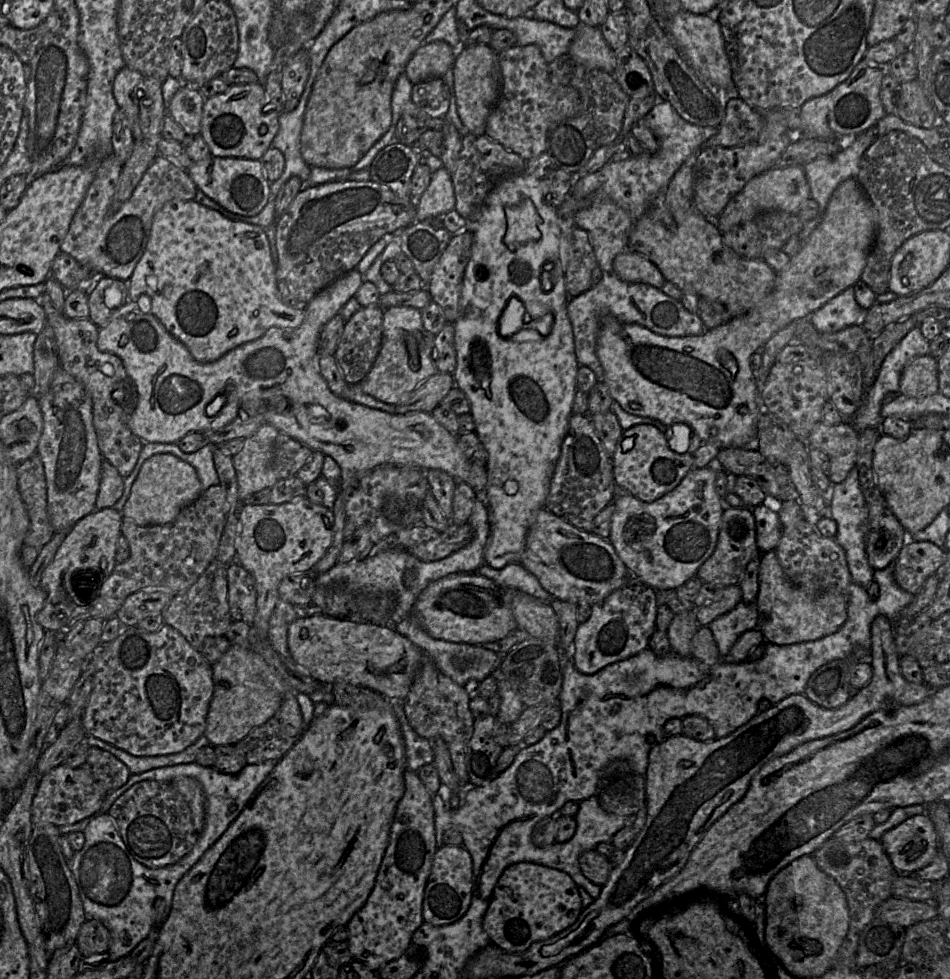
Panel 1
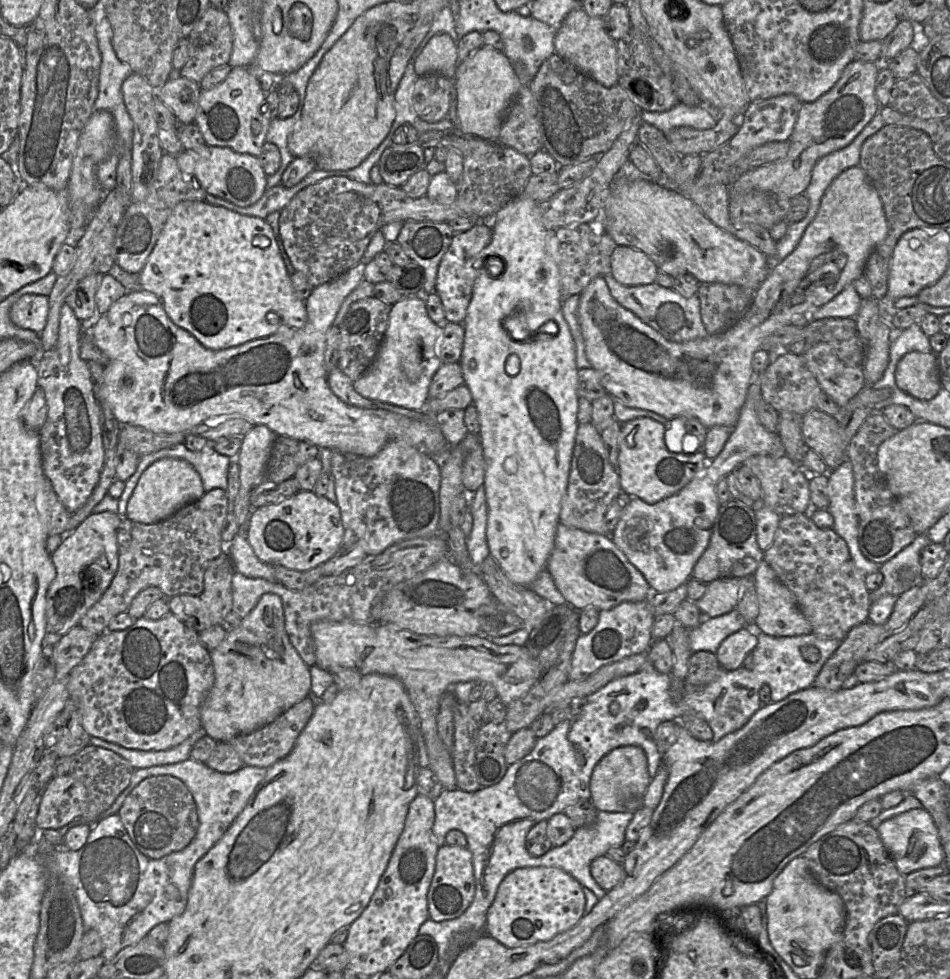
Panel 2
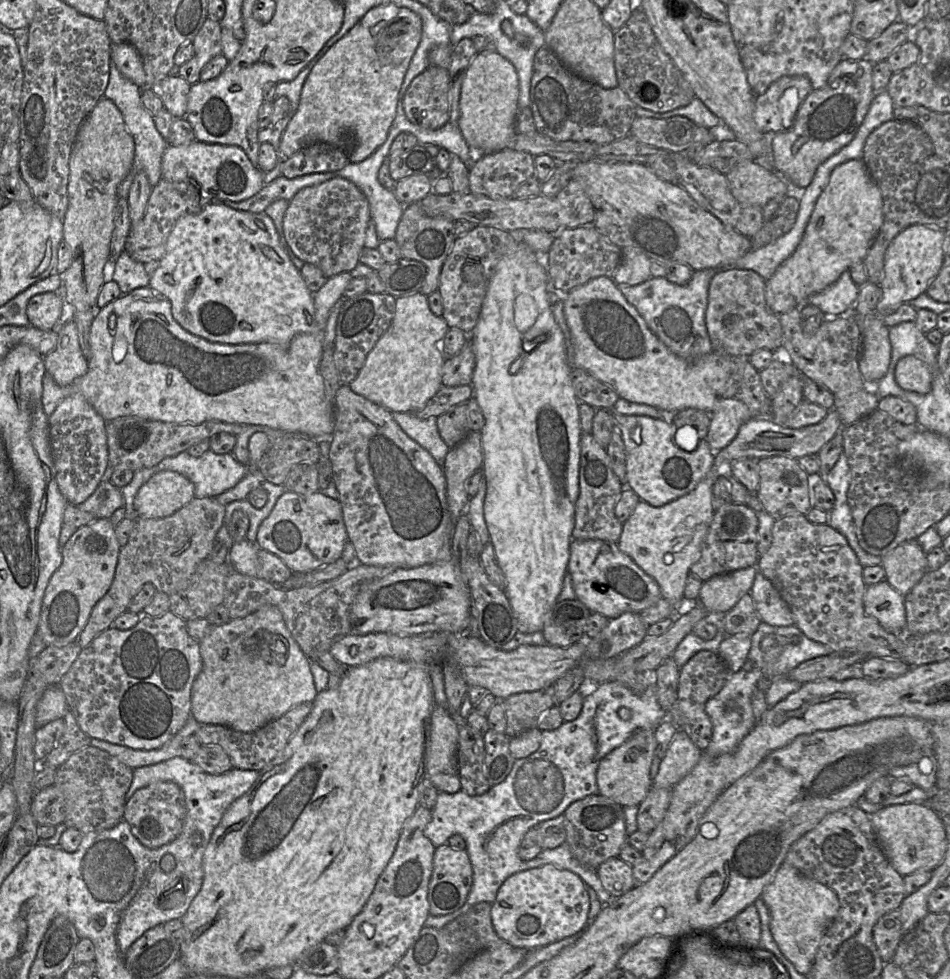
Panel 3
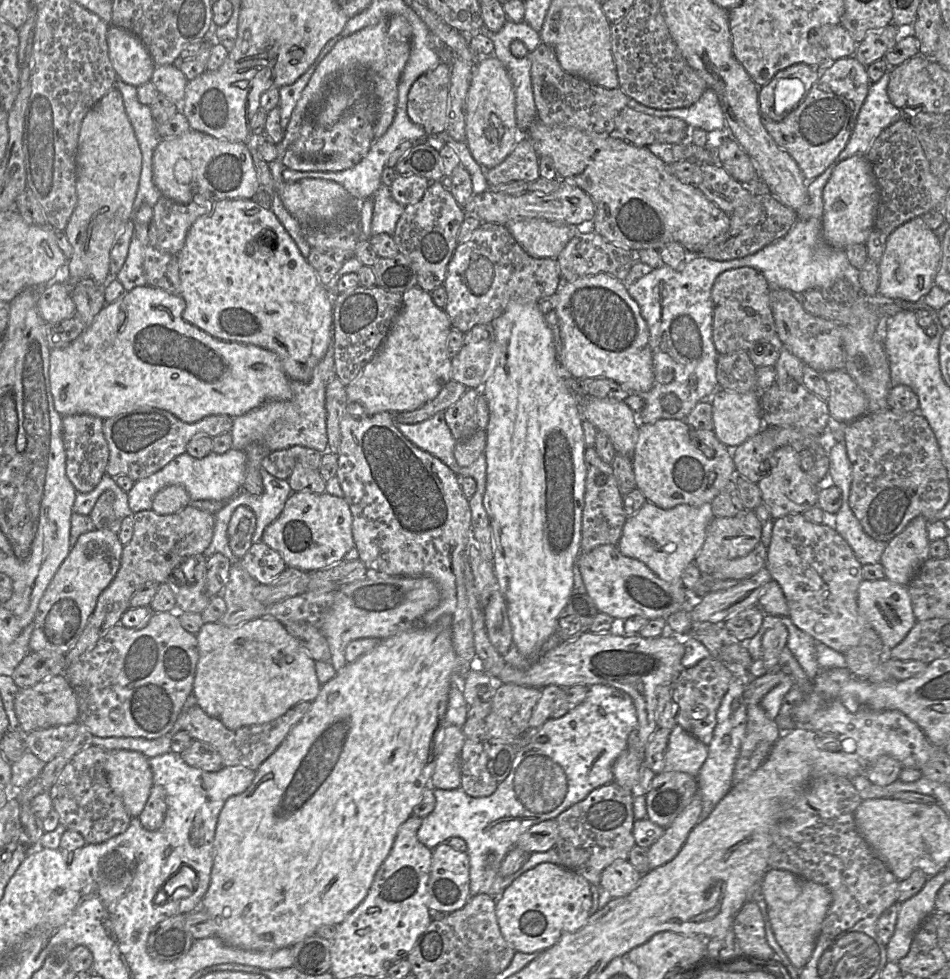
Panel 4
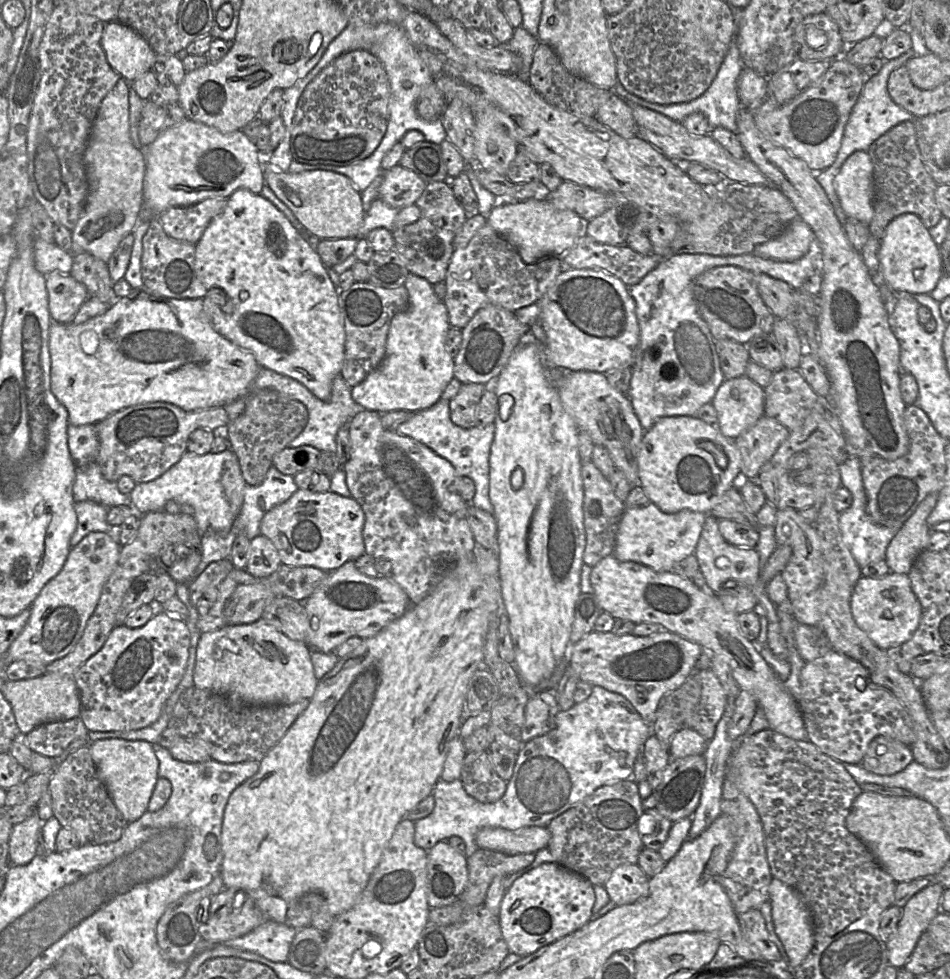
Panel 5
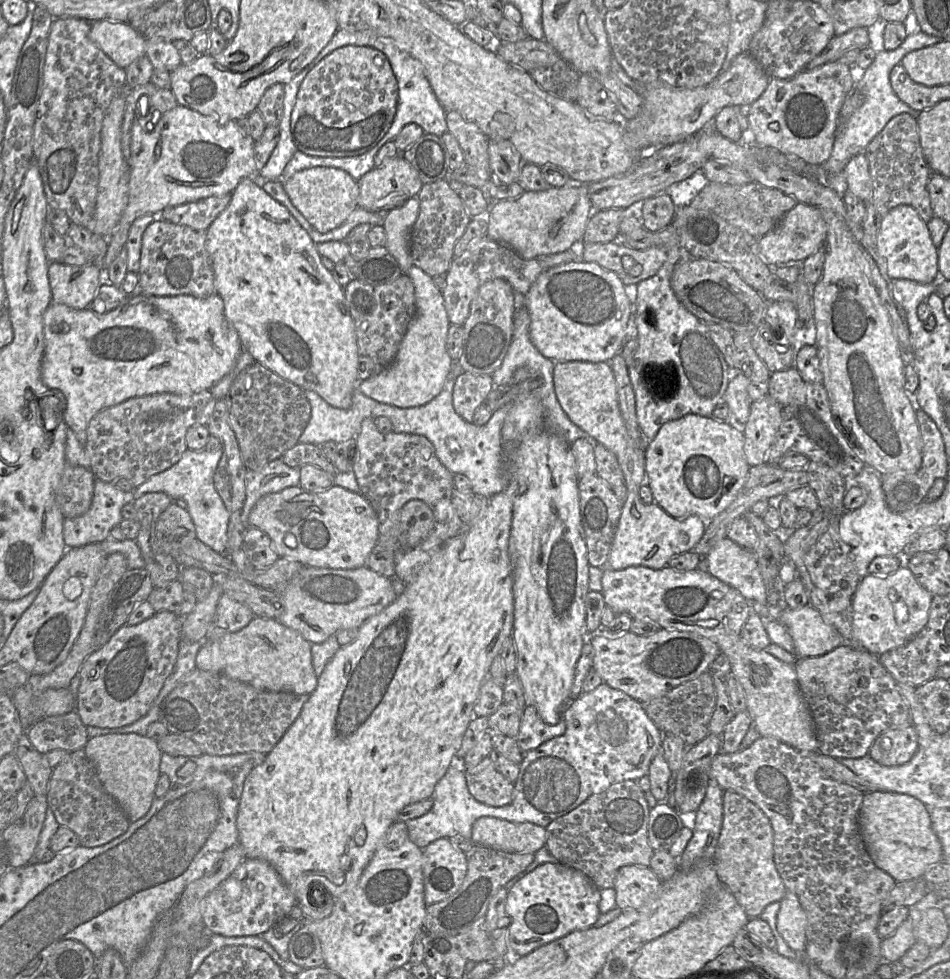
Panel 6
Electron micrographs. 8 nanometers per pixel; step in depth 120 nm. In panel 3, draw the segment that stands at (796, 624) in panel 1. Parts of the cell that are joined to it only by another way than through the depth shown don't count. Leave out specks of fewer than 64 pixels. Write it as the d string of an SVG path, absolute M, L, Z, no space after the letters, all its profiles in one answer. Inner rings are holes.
M757 572L750 594L762 622L772 626L795 625L793 614L787 603L762 573Z

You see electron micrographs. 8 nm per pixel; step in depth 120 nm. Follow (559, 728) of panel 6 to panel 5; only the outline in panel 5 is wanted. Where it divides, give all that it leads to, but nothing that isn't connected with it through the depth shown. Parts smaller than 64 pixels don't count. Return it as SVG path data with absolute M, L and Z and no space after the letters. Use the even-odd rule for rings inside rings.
M545 690L531 695L525 708L525 722L520 740L526 743L553 730L559 712L554 692Z

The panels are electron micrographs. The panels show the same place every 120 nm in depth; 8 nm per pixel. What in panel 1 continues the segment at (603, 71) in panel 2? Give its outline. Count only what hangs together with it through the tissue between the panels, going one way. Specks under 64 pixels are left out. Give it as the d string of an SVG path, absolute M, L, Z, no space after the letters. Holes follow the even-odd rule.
M579 23L568 53L588 68L614 74L616 53L605 41L600 26L592 27Z

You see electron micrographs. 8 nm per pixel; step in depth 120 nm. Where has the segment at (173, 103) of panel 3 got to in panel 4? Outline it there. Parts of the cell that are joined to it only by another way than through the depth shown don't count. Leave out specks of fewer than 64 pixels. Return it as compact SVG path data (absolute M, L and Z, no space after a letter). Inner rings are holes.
M172 65L155 66L151 79L159 93L162 93L176 105L180 105L185 96L188 79L181 69Z

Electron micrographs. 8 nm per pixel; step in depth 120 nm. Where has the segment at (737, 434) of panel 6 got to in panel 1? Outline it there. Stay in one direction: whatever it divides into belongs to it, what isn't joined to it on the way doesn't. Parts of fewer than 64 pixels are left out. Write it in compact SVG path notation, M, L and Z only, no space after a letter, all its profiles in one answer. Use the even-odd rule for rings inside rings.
M639 424L622 432L611 456L613 476L618 488L643 502L652 502L673 490L694 468L692 454L673 451L666 436L656 427Z

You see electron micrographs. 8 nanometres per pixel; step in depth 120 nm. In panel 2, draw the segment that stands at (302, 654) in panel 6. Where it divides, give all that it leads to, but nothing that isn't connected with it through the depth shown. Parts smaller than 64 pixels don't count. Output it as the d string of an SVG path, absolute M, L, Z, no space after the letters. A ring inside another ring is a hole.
M266 593L262 595L255 608L241 619L240 625L235 630L228 632L221 644L210 652L210 656L214 668L214 683L202 704L200 716L202 728L208 736L217 742L229 742L235 737L248 735L259 728L270 724L286 710L308 697L311 693L310 668L302 660L289 639L285 628L285 616L282 599L277 594Z

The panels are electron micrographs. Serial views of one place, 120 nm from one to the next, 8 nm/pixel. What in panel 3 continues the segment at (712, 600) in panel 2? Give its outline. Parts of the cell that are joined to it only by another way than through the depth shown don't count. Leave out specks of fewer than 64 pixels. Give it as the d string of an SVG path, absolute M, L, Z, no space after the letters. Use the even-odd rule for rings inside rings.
M747 567L711 577L702 583L698 604L712 616L721 617L746 593L750 593L757 567Z

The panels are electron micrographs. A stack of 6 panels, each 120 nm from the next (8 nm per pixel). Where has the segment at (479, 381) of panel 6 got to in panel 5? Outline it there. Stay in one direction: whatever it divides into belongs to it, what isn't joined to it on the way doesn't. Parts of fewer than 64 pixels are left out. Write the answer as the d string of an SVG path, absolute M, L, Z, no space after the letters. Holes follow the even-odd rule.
M461 384L458 393L449 404L450 418L455 425L463 429L476 427L476 410L485 390L486 386L483 384Z

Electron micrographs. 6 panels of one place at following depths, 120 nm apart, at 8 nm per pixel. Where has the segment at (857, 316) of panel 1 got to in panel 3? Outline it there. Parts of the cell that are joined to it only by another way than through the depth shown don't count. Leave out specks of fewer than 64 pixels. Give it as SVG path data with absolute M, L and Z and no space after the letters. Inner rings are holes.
M847 270L835 283L812 295L808 302L817 306L825 316L848 316L853 315L858 295L859 286L853 282L850 270Z

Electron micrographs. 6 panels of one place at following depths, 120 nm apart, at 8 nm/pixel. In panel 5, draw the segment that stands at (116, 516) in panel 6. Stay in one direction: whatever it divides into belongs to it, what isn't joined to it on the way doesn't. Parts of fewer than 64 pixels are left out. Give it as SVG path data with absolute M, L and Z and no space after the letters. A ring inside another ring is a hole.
M92 501L74 503L76 528L70 539L70 549L92 532L107 533L112 526L107 522L108 507Z

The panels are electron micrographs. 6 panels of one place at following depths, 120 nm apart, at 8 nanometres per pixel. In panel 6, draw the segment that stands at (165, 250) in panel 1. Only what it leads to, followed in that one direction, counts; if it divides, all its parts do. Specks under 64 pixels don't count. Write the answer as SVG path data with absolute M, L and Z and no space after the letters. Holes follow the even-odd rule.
M244 178L232 192L228 206L217 216L206 231L206 249L212 260L216 294L224 302L224 315L237 331L242 346L249 351L255 361L303 390L316 392L331 406L348 409L352 404L354 389L359 383L357 380L358 347L354 321L345 299L344 288L334 280L332 273L324 267L316 243L313 242L288 209L267 194L258 183L249 178Z

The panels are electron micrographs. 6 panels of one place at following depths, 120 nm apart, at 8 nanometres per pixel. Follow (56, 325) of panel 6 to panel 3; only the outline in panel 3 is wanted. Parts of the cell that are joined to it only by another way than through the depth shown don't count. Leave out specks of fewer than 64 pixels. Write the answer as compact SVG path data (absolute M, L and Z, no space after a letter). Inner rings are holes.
M341 272L328 278L324 286L313 294L314 330L310 334L296 334L288 344L262 342L236 345L211 342L182 328L173 318L171 302L149 286L122 294L104 308L96 310L90 330L87 373L68 386L58 385L47 373L43 376L44 412L49 417L63 399L81 394L105 421L123 416L176 424L200 424L216 420L241 425L265 425L314 440L329 440L333 435L336 416L335 401L333 403L327 398L320 374L323 340L329 313L343 297L351 279L350 272ZM111 314L115 316L115 328L108 326Z

